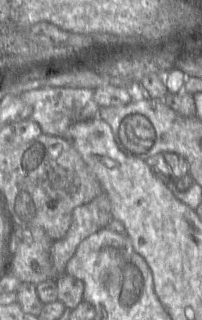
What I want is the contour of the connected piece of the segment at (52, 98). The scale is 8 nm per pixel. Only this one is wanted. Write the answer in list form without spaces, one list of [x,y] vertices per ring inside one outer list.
[[[44,87],[23,92],[20,97],[33,108],[31,119],[40,125],[43,134],[64,139],[67,139],[67,131],[73,124],[96,118],[100,111],[92,89]]]

